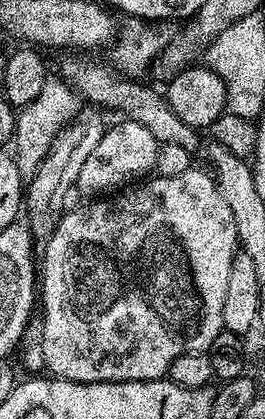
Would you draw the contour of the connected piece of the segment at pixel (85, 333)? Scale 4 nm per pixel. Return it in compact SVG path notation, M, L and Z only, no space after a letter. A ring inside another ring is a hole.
M193 167L182 171L182 175L170 175L169 177L152 175L147 179L141 180L139 183L133 184L131 187L125 187L119 190L115 195L108 195L103 199L92 199L84 204L88 205L80 205L77 209L72 210L69 208L67 212L57 220L56 228L53 229L51 233L47 234L45 240L48 242L44 245L44 265L42 261L42 276L38 281L38 299L40 303L41 301L44 303L44 317L42 316L42 355L44 356L44 369L47 370L53 378L62 381L77 381L78 383L102 383L103 381L158 381L167 378L170 363L174 363L174 359L178 359L178 355L186 355L187 353L208 353L218 333L225 330L224 324L222 323L222 306L226 299L226 283L230 280L232 260L234 260L238 252L234 215L230 215L230 206L226 203L226 199L222 199L220 188L216 185L215 176L208 171L203 173L199 167Z

